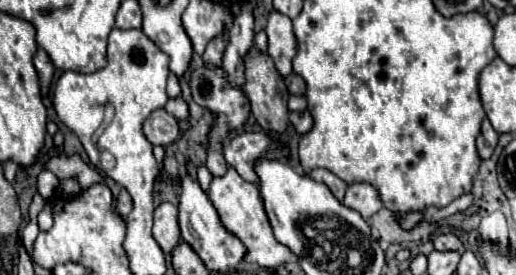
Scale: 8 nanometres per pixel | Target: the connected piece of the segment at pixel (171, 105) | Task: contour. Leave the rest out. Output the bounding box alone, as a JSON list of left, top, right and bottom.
[164,97,188,119]

